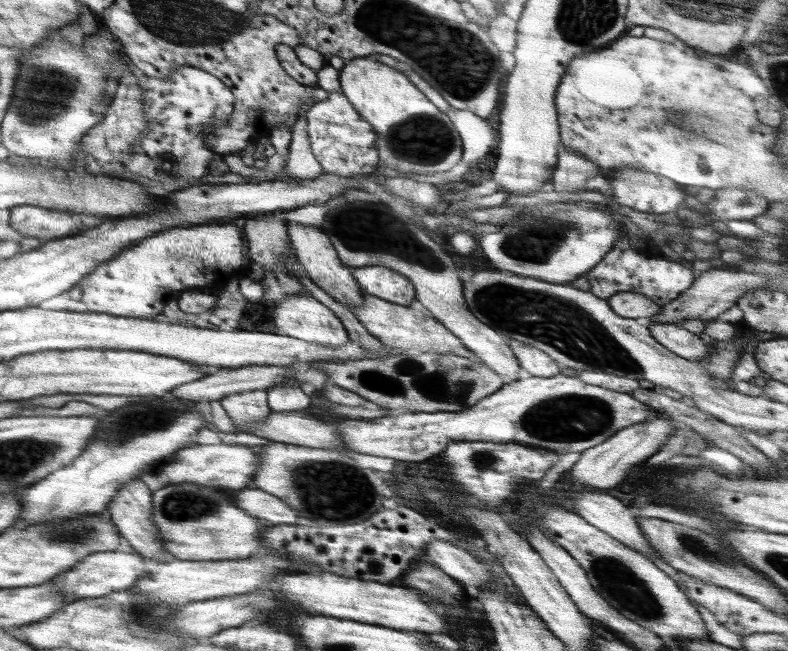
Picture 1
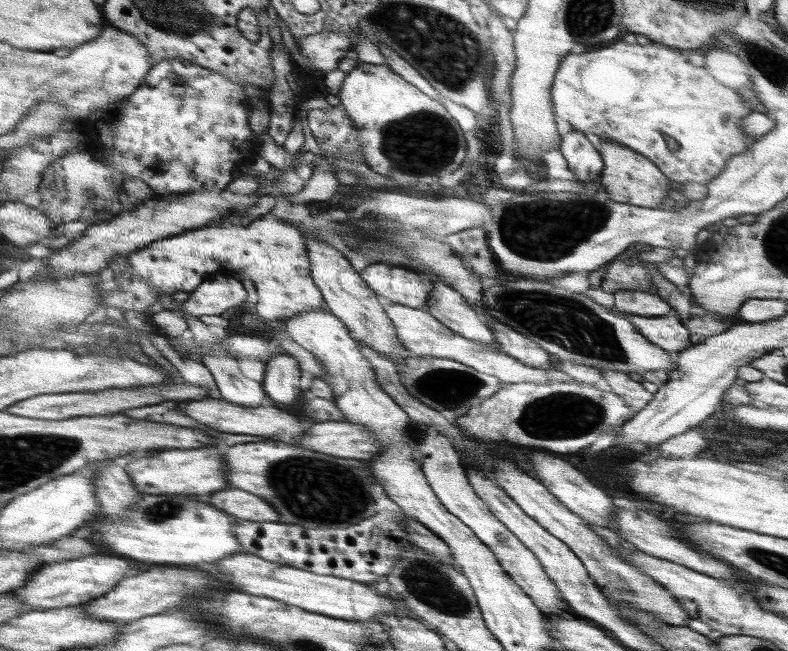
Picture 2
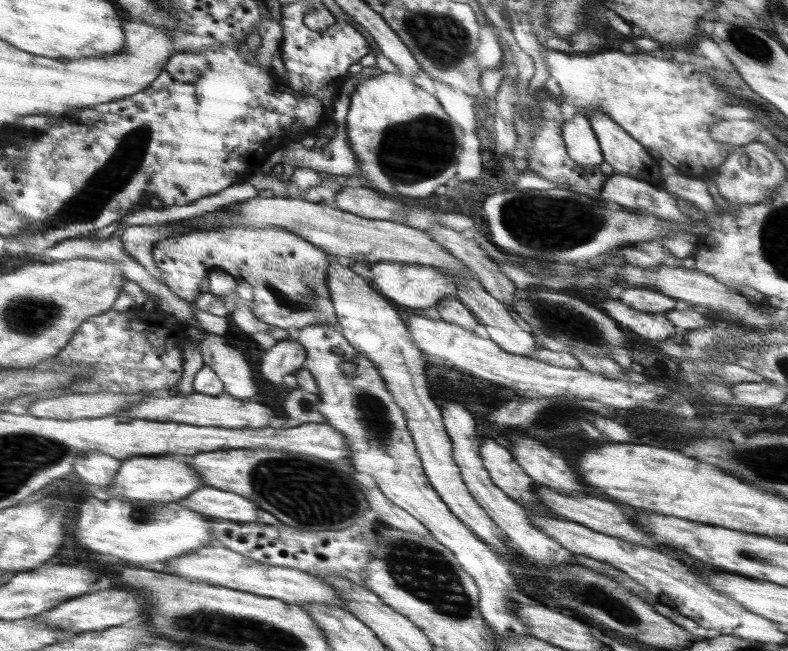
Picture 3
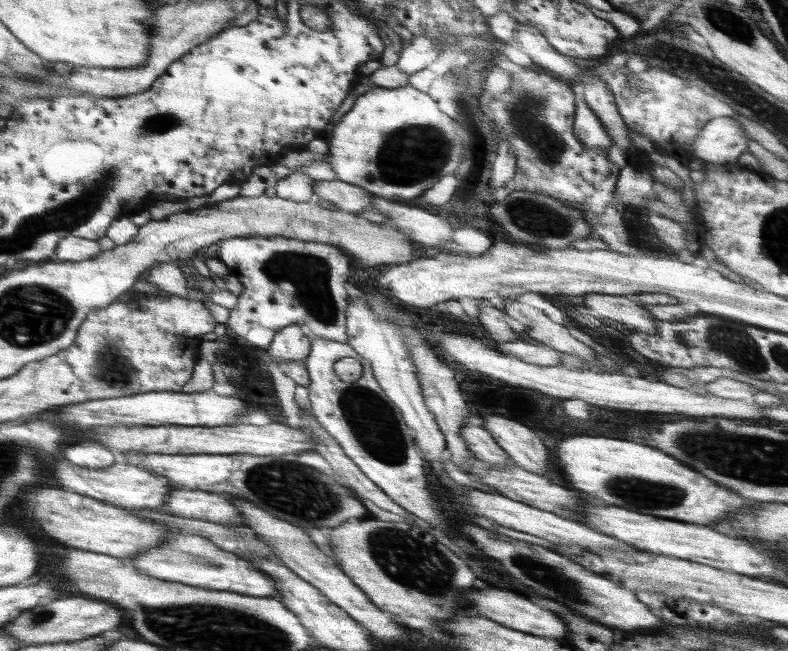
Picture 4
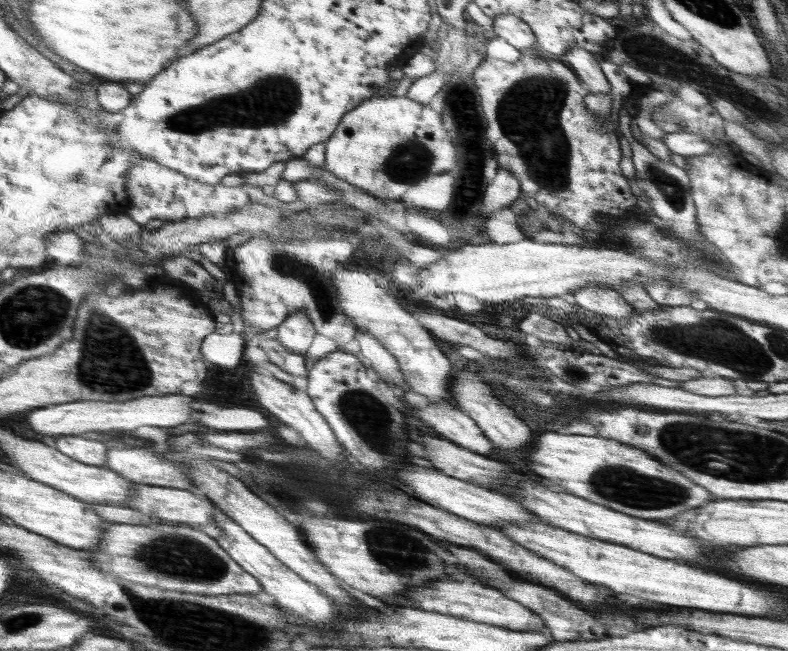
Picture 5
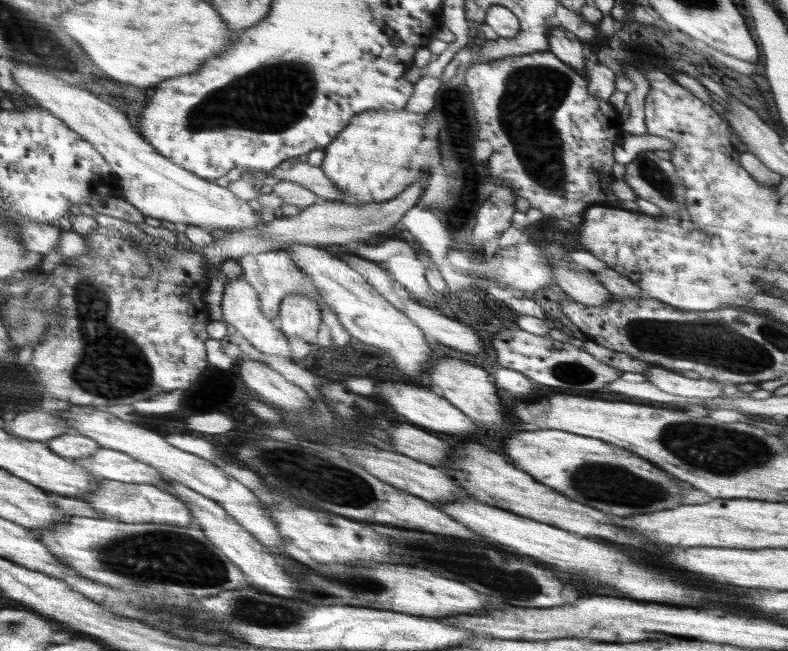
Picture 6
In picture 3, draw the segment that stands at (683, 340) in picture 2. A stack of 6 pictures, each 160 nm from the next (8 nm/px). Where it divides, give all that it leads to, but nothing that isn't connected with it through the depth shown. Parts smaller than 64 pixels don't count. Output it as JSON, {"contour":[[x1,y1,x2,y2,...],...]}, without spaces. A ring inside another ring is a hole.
{"contour":[[606,299,599,308,625,330,650,340,666,340,680,330,666,318,665,313,642,312,626,306,618,299]]}

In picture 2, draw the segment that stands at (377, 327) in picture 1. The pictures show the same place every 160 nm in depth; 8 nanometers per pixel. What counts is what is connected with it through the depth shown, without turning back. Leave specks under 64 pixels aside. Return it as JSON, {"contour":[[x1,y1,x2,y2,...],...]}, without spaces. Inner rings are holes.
{"contour":[[400,303,384,306,387,317,392,321,399,341,402,346,416,356,434,356,438,358,450,358,477,370,499,378,505,384,518,384,520,382,533,382,534,384,546,384,547,382,571,382,574,381,565,372,557,370,553,365,547,369,534,368,524,364,512,355,508,356,496,347,487,347,479,342,467,339,465,336,450,330,437,318,434,318,425,309,410,308]]}

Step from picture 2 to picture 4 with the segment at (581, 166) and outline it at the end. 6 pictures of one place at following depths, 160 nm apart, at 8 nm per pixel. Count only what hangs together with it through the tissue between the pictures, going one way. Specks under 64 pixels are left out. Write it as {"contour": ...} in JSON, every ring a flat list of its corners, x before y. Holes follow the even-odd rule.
{"contour":[[572,86,575,92,575,121,572,134,578,138,582,146,586,148,609,148,612,147,612,140,606,134,605,126,596,116,596,113,583,101,581,87]]}

